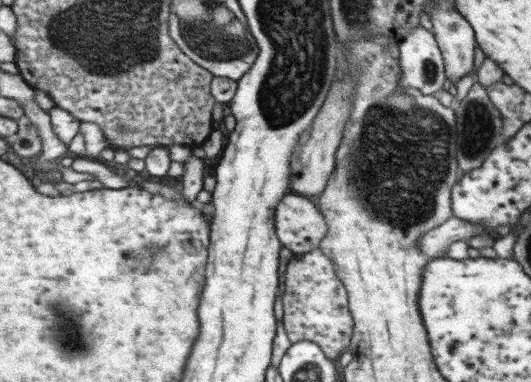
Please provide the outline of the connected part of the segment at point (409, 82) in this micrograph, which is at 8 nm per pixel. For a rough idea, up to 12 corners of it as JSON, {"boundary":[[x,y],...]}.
{"boundary":[[420,24],[397,42],[402,90],[434,95],[444,83],[433,33]]}

